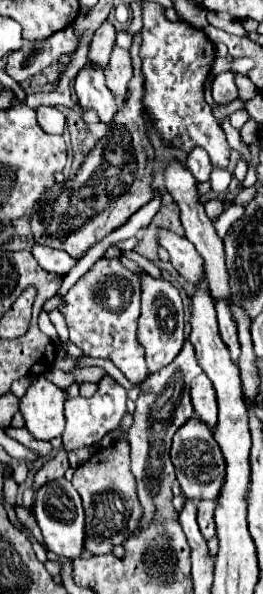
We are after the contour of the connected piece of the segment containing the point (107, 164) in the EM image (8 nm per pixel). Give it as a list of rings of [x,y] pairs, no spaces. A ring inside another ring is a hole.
[[[141,31],[133,35],[133,43],[129,49],[133,66],[133,79],[129,81],[129,93],[127,93],[123,107],[113,117],[109,131],[105,133],[103,139],[97,141],[95,149],[91,153],[87,153],[87,157],[81,165],[81,171],[73,179],[67,179],[63,183],[55,183],[53,187],[47,189],[47,193],[45,193],[47,197],[35,203],[35,207],[31,211],[31,231],[33,231],[33,237],[37,243],[47,245],[47,247],[55,247],[55,249],[63,249],[71,257],[81,257],[89,247],[99,243],[113,229],[121,227],[137,209],[141,209],[145,203],[149,203],[153,199],[155,191],[153,191],[151,183],[153,183],[153,167],[155,167],[155,149],[147,137],[145,119],[141,117],[141,113],[143,113],[143,103],[141,103],[143,73],[139,57],[140,45]]]

